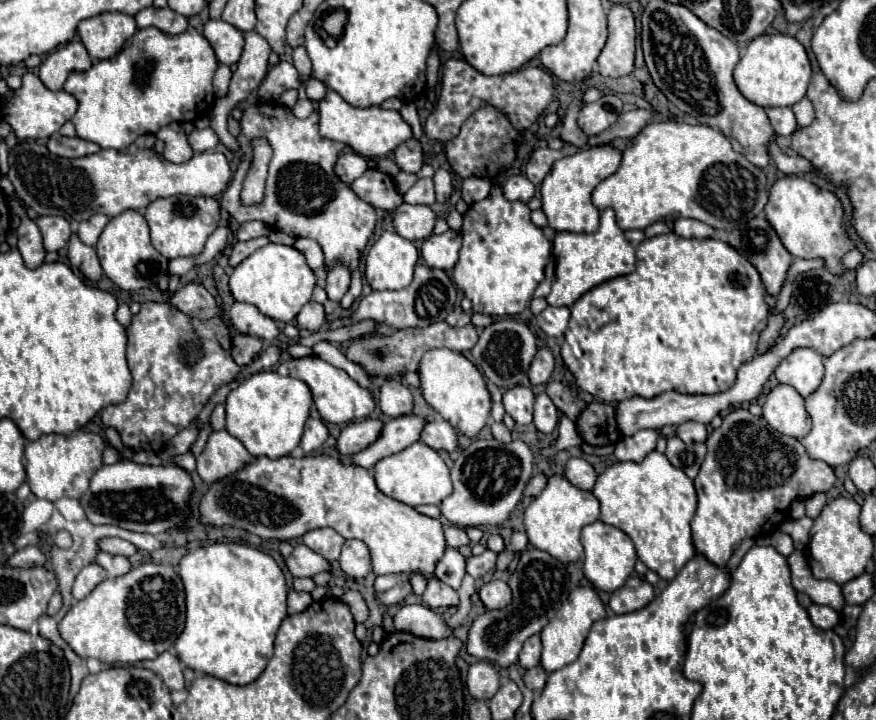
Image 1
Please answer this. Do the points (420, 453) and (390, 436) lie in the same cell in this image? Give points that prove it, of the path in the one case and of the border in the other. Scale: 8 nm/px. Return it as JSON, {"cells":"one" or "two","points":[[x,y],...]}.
{"cells":"two","points":[[372,472],[378,460],[387,458],[392,454],[397,454],[410,446],[410,444],[420,441]]}

